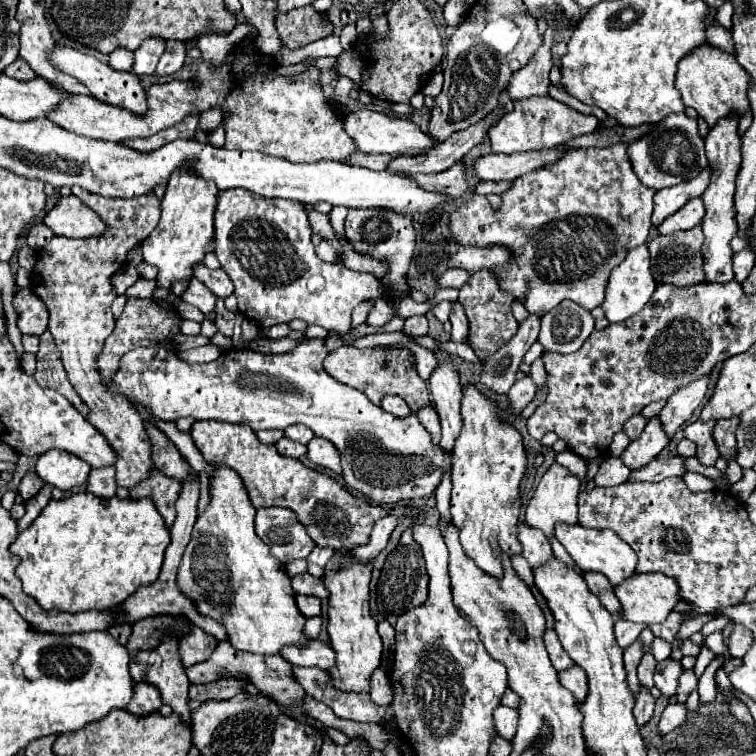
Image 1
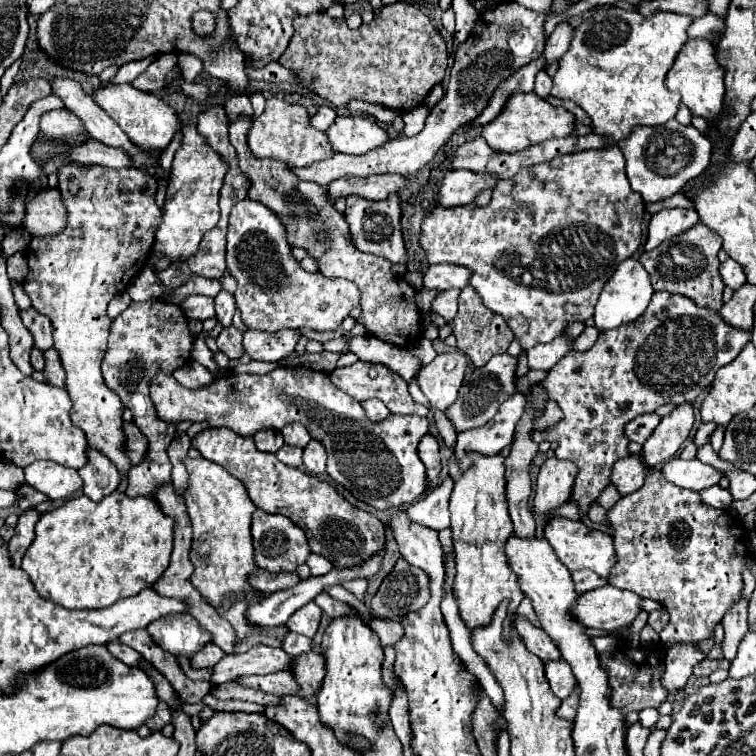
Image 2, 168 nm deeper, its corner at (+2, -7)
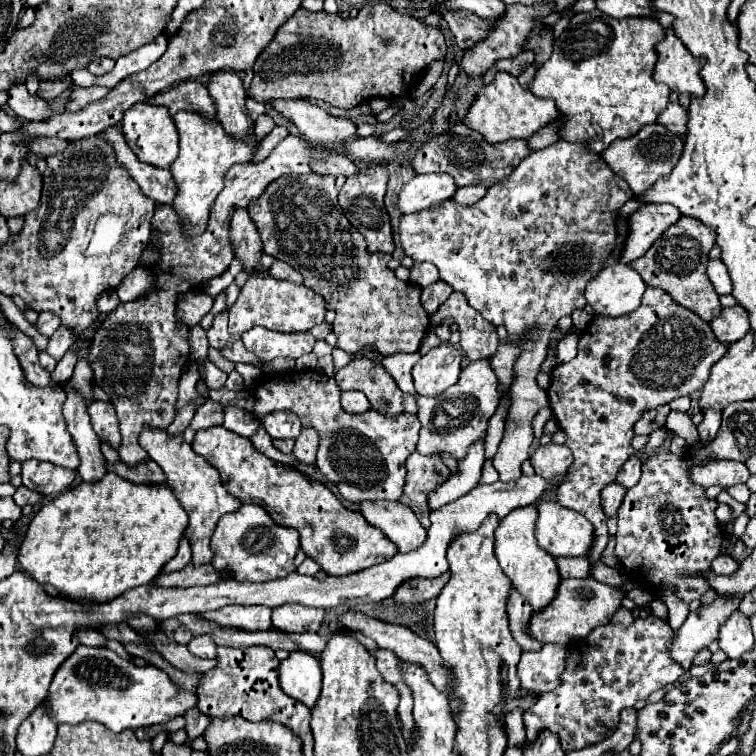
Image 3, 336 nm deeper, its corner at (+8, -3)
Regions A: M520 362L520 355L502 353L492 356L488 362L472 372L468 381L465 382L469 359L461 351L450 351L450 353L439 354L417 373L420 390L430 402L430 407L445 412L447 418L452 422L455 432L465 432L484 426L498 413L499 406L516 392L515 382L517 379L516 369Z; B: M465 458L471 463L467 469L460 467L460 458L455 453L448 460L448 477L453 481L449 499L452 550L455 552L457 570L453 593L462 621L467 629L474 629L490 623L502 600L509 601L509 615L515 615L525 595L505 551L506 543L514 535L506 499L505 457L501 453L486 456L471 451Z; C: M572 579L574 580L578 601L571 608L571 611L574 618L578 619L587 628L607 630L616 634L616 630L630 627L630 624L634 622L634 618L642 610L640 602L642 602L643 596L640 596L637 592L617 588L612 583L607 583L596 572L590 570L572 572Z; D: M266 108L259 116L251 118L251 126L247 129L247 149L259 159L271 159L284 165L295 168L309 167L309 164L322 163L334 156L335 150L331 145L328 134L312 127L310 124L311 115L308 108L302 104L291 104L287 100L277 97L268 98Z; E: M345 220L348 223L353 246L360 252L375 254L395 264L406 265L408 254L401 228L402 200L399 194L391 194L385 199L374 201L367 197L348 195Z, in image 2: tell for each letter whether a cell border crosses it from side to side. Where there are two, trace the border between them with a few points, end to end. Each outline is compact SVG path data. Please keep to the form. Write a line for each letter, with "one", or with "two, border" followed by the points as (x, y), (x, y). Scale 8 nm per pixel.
A: two, border (465, 382), (460, 386), (457, 398), (445, 413)
B: one
C: two, border (607, 583), (592, 589), (578, 596)
D: one
E: one

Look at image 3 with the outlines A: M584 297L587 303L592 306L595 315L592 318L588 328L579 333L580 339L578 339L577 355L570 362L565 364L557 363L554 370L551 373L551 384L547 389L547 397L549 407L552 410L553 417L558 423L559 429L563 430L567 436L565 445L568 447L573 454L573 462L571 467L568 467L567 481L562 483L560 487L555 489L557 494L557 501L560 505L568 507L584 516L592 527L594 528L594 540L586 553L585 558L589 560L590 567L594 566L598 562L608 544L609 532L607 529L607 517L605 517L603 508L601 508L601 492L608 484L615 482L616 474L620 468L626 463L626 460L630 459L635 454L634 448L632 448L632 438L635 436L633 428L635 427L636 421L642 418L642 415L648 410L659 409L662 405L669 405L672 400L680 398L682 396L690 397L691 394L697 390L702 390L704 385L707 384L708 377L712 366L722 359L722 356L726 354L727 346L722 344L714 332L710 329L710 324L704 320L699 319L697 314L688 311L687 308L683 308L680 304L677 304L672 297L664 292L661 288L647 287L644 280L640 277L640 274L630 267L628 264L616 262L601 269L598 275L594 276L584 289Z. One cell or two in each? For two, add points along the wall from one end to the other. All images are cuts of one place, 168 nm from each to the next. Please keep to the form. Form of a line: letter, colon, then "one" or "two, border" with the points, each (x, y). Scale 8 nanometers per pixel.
A: two, border (647, 287), (641, 295), (639, 305), (628, 313), (617, 316), (595, 315)

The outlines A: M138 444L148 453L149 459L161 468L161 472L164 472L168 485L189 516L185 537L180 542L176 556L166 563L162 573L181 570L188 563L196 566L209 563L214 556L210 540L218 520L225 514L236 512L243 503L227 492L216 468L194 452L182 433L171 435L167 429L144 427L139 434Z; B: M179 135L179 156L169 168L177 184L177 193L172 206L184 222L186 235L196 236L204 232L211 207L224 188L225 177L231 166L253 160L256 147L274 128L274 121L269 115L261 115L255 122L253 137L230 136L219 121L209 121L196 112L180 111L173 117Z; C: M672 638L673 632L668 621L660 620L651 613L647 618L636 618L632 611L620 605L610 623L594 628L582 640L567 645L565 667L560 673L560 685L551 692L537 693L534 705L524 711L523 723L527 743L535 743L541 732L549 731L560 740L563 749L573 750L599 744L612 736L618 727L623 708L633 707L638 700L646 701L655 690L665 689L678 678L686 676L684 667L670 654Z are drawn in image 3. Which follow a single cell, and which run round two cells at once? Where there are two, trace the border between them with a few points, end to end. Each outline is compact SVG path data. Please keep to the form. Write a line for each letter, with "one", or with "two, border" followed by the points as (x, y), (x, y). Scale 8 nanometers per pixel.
A: two, border (184, 537), (189, 543), (191, 562)
B: one
C: one

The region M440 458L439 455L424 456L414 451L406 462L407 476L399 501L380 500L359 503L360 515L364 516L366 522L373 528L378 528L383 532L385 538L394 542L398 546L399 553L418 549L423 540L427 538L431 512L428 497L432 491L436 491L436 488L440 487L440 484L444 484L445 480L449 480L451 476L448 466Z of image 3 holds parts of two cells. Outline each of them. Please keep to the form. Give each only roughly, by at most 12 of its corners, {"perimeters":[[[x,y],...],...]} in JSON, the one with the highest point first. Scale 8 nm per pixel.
{"perimeters":[[[414,451],[399,502],[430,525],[428,497],[451,476],[439,455]],[[365,501],[358,511],[398,546],[418,549],[427,529],[399,501]]]}

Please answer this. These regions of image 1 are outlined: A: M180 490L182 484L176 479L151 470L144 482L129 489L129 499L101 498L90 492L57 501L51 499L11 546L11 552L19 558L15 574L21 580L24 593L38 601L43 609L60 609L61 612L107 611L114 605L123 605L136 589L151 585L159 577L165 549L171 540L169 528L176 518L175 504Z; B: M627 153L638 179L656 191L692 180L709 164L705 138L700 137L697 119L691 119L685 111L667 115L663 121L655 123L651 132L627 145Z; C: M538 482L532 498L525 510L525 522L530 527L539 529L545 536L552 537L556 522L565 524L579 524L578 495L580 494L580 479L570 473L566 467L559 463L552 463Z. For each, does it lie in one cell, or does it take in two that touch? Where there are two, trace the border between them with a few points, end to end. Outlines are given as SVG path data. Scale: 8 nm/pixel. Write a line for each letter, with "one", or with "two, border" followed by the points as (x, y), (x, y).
A: two, border (130, 498), (146, 496), (163, 518), (164, 523), (169, 527)
B: one
C: one

